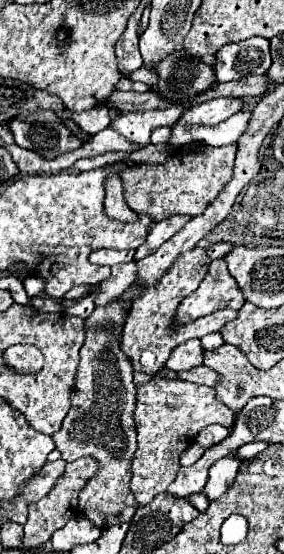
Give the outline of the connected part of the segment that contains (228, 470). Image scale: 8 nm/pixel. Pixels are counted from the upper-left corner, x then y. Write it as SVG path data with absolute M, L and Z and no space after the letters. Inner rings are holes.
M229 453L227 457L219 459L217 465L213 465L209 469L209 479L207 479L207 485L205 485L205 495L209 497L209 501L215 501L217 497L221 497L229 485L235 481L237 477L237 471L239 471L239 465L241 461L233 457L233 453Z

